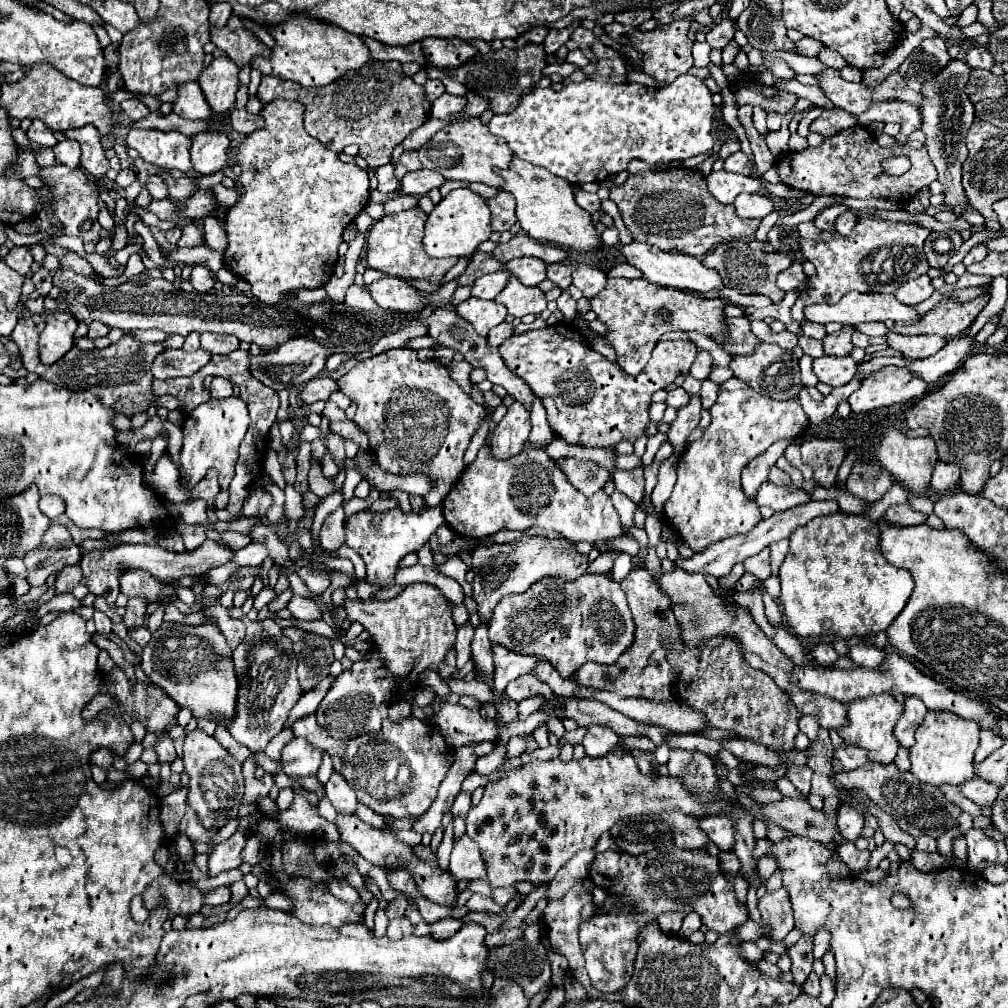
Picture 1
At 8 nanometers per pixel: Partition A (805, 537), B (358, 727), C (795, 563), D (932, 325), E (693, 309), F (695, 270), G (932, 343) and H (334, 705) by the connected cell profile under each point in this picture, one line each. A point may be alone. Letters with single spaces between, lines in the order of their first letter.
A C
B H
D
E
F
G

